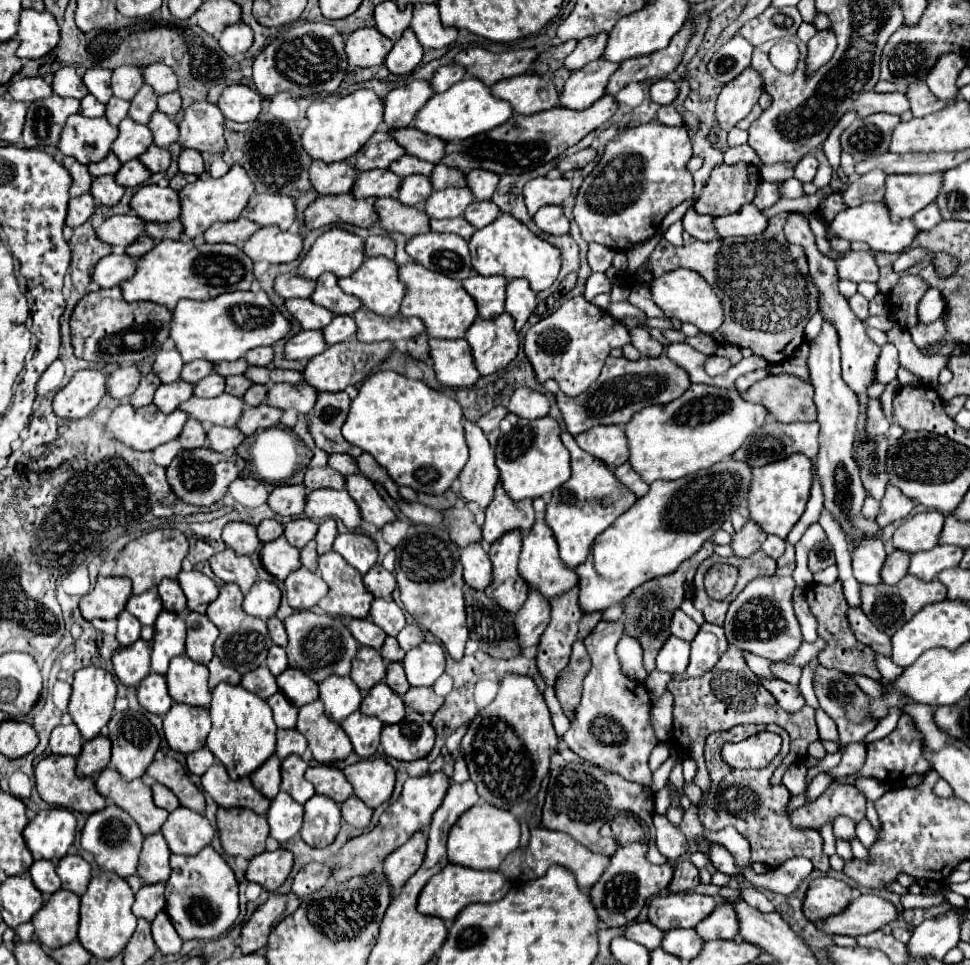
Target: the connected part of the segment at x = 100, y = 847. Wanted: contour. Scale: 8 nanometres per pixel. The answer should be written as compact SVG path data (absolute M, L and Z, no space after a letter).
M114 804L106 806L100 812L90 814L88 820L86 820L86 826L82 830L82 838L80 838L82 848L88 850L90 854L94 854L94 860L102 870L116 872L122 878L128 878L130 874L136 874L142 840L144 840L144 836L140 834L140 830L138 830L136 822L130 818L130 814L120 810Z

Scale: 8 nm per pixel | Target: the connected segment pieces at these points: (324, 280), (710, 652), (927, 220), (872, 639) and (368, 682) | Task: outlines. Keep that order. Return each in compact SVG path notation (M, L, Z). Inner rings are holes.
M322 274L316 280L316 290L310 300L318 306L324 306L332 314L354 314L360 308L358 298L352 298L338 288L334 274Z
M704 622L692 640L692 654L690 654L690 664L686 668L688 676L702 676L708 672L720 656L728 650L728 642L724 636L724 628L718 624Z
M928 204L924 210L916 212L912 216L912 222L918 230L928 230L928 228L934 228L938 222L940 222L940 212L938 212L938 206L936 204Z
M848 606L848 622L850 622L850 628L854 632L854 636L870 646L874 652L880 652L884 656L888 656L888 650L890 650L890 636L876 630L876 626L872 626L872 622L868 620L868 616L862 612L862 608L856 608L856 606Z
M360 646L354 662L352 662L352 672L350 678L354 684L360 688L362 694L368 694L368 690L382 682L386 676L386 664L380 656L378 650L372 650L368 646Z

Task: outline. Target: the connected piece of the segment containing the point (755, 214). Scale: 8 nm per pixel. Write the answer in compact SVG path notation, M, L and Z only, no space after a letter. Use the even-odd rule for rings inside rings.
M752 204L744 206L744 210L732 214L732 216L720 216L714 218L714 230L720 238L730 238L730 236L752 236L760 234L764 230L768 218Z

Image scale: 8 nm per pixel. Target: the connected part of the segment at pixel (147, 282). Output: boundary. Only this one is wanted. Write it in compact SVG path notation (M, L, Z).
M160 240L150 252L146 252L136 262L136 272L132 278L120 284L126 302L148 300L162 304L166 308L174 308L178 300L208 300L216 298L224 292L234 290L250 290L254 282L252 262L246 254L234 244L200 244L196 246L192 240Z

